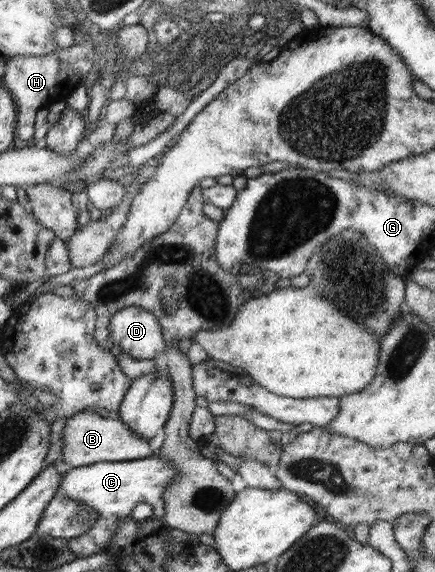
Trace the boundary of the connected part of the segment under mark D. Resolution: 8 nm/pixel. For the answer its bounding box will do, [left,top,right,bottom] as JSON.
[109,307,167,360]

